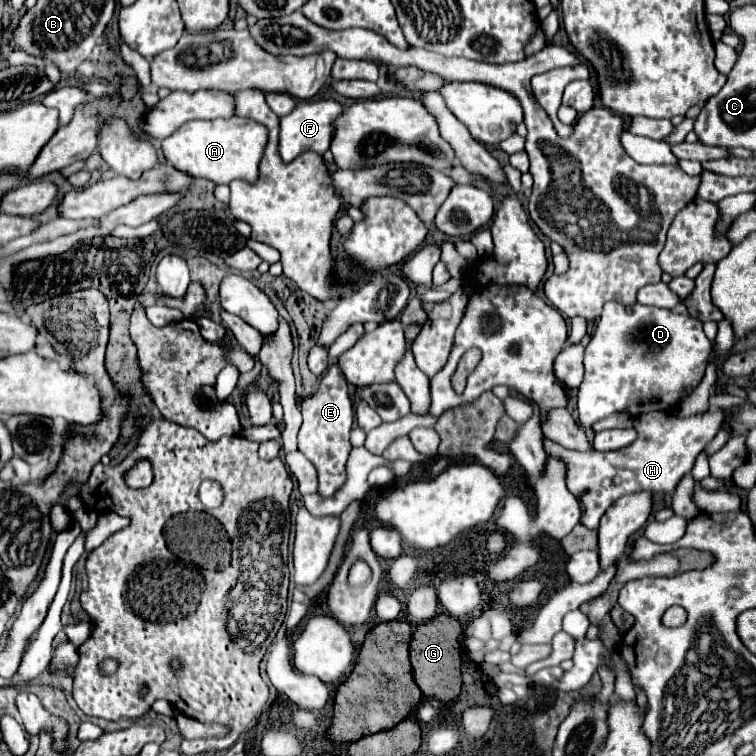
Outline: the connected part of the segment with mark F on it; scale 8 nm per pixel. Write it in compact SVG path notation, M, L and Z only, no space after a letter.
M334 99L328 101L300 101L296 109L280 119L280 157L284 163L290 163L296 155L304 151L326 153L330 149L330 141L334 137L334 121L344 113L344 105Z

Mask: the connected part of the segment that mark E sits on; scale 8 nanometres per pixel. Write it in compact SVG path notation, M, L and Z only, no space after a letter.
M338 363L326 369L318 391L312 397L306 397L300 407L302 407L304 421L298 433L298 449L308 459L312 459L312 463L318 469L318 479L320 479L318 493L322 497L332 497L346 481L346 461L352 451L350 429L354 423L354 409L352 409L352 399L348 393L348 383Z

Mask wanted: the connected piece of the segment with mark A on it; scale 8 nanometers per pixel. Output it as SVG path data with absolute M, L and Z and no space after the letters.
M214 119L214 121L192 121L184 123L174 135L162 141L166 161L176 169L186 171L194 177L210 179L214 183L230 183L242 179L254 183L258 179L258 163L268 143L268 129L252 119Z

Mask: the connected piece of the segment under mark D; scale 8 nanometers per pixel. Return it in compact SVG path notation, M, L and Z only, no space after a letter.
M606 303L602 317L596 325L592 341L586 345L584 355L584 381L578 389L578 419L582 427L590 427L592 423L610 417L614 413L626 413L630 417L638 417L652 411L672 413L678 405L692 393L706 369L706 361L712 353L712 343L702 331L702 323L686 313L674 313L668 309L646 307L634 303L630 307L620 303Z

